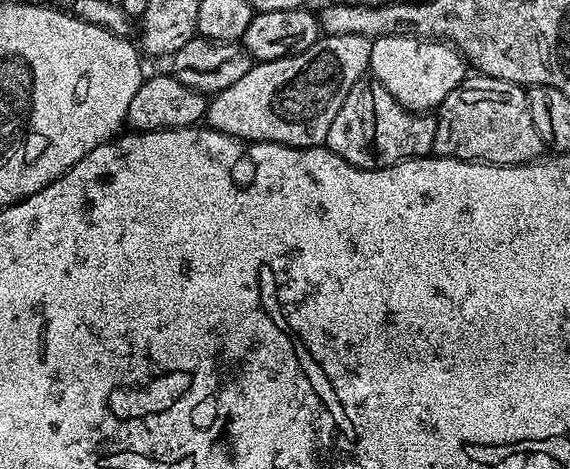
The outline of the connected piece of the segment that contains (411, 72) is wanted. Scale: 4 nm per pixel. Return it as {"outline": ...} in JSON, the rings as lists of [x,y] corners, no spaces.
{"outline":[[[402,34],[372,41],[369,70],[404,107],[416,113],[436,109],[467,76],[465,60],[448,43]]]}

